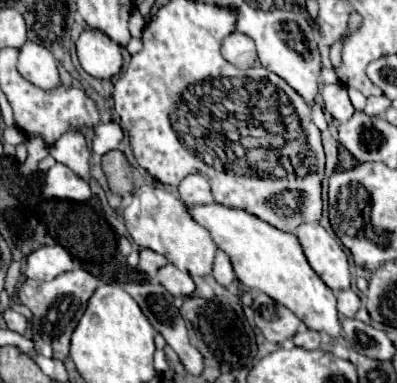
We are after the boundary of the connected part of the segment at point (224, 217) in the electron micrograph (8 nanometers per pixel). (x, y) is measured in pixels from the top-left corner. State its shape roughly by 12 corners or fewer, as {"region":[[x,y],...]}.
{"region":[[242,209],[190,215],[236,277],[308,329],[342,335],[336,297],[296,235]]}

